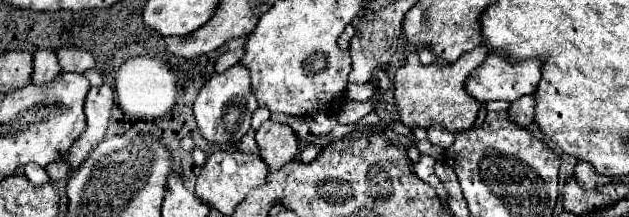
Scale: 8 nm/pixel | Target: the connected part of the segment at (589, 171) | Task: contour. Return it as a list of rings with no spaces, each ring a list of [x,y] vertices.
[[[577,163],[575,177],[583,189],[595,189],[595,187],[607,183],[607,177],[597,175],[597,171],[593,171],[593,167],[589,167],[589,163]]]

